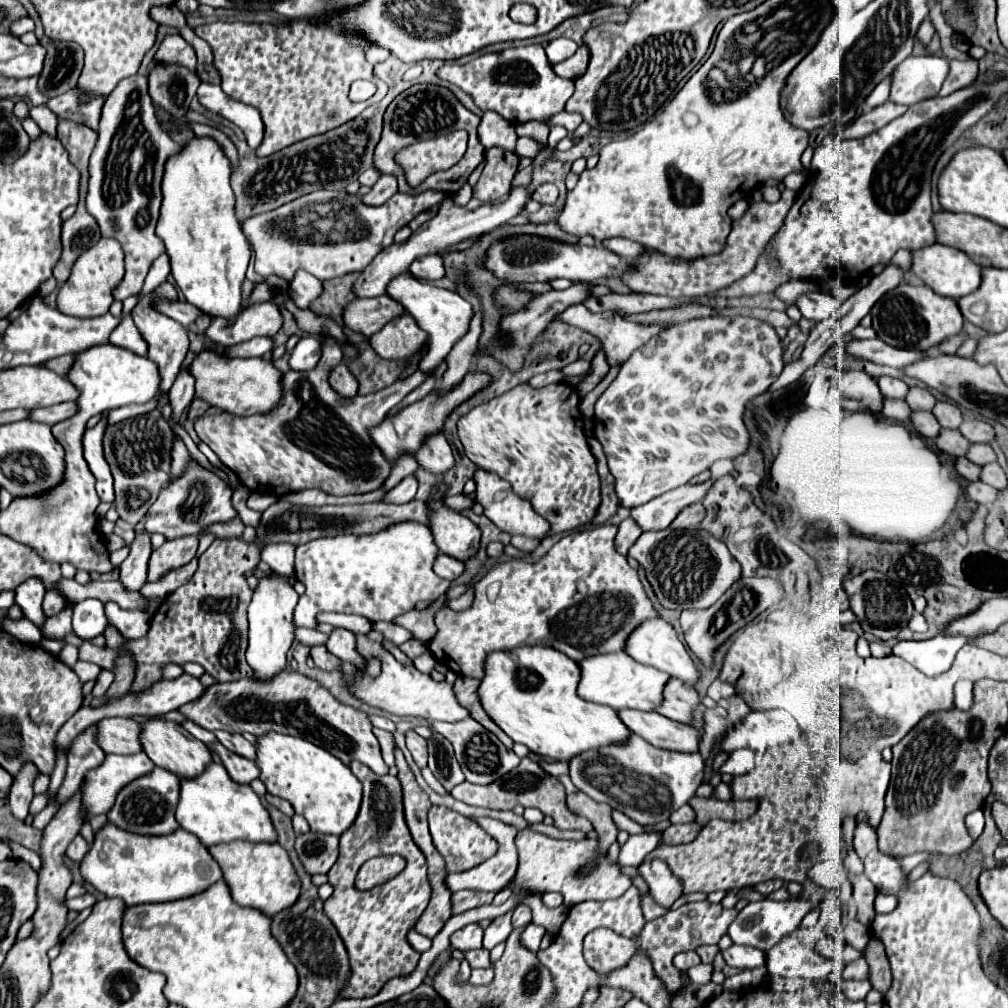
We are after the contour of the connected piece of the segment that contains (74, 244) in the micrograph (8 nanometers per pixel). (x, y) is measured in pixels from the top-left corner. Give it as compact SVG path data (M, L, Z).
M86 197L80 199L78 203L78 211L74 213L74 217L70 217L68 221L64 221L62 225L62 245L64 245L64 253L60 257L60 261L54 267L54 279L58 281L58 285L64 285L66 279L70 277L70 271L76 263L76 259L88 251L90 247L94 247L100 241L100 229L96 219L86 211Z

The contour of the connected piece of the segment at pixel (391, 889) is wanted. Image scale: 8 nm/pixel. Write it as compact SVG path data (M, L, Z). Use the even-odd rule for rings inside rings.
M350 763L348 767L364 785L364 799L358 819L340 837L340 857L328 871L328 883L334 887L334 893L324 901L324 913L336 925L352 965L352 977L342 995L362 999L376 995L388 979L414 971L420 953L408 943L408 931L416 927L418 917L428 907L432 887L426 877L426 857L412 841L404 821L400 781L392 775L374 775L362 763ZM394 853L406 859L406 869L400 875L370 891L358 891L354 887L354 877L364 861Z

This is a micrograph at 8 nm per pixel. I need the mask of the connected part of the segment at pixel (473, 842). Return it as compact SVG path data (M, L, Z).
M430 807L428 823L430 823L430 835L432 835L432 841L434 841L434 847L444 857L448 873L468 871L476 865L480 865L482 861L490 859L494 855L494 851L498 849L492 835L482 831L482 827L478 827L474 821L462 817L456 811L450 811L448 807Z

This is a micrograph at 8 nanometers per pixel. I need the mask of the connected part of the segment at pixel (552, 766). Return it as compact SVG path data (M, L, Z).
M542 761L540 762L540 766L544 769L544 771L546 771L546 773L552 776L559 776L569 773L568 763L563 762L547 763Z

